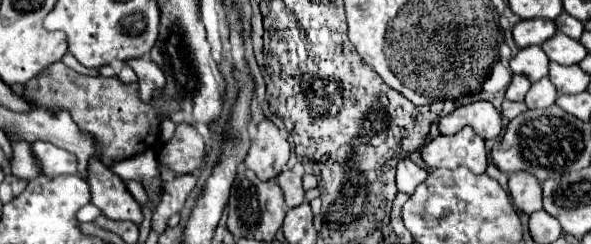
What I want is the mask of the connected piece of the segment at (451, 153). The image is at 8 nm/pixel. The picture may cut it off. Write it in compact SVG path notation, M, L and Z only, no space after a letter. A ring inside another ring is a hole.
M465 127L451 137L435 137L423 147L421 155L433 169L457 169L459 165L467 165L473 173L485 173L487 169L485 141L475 135L471 127Z

